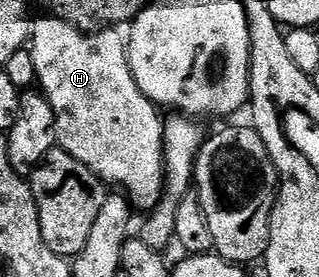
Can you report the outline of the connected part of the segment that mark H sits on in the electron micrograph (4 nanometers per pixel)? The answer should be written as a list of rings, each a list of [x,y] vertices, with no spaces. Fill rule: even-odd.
[[[42,17],[46,18],[33,19],[28,46],[32,64],[36,64],[37,89],[52,104],[52,112],[56,116],[57,145],[80,160],[80,164],[87,166],[96,177],[121,191],[135,211],[153,210],[162,198],[166,164],[162,151],[164,118],[158,115],[161,114],[159,107],[140,92],[140,84],[136,84],[132,76],[127,35],[123,31],[121,34],[118,28],[87,32],[65,18]]]

